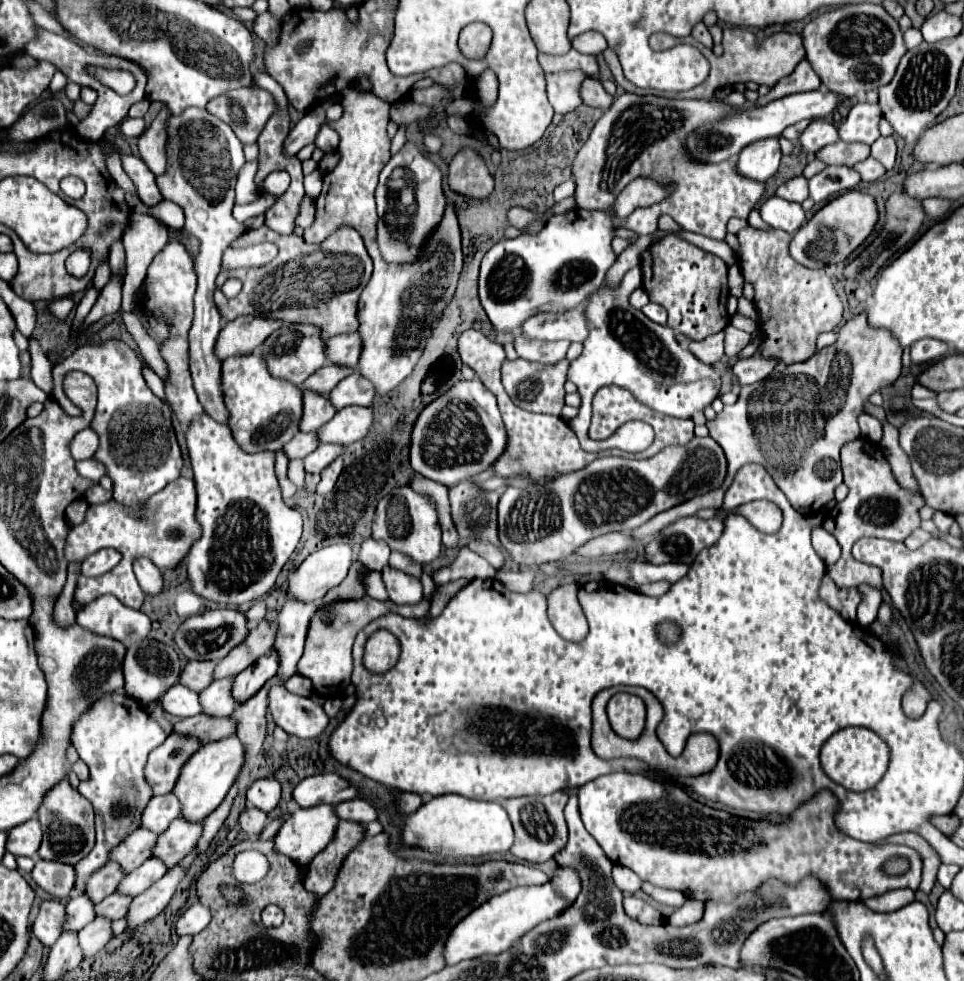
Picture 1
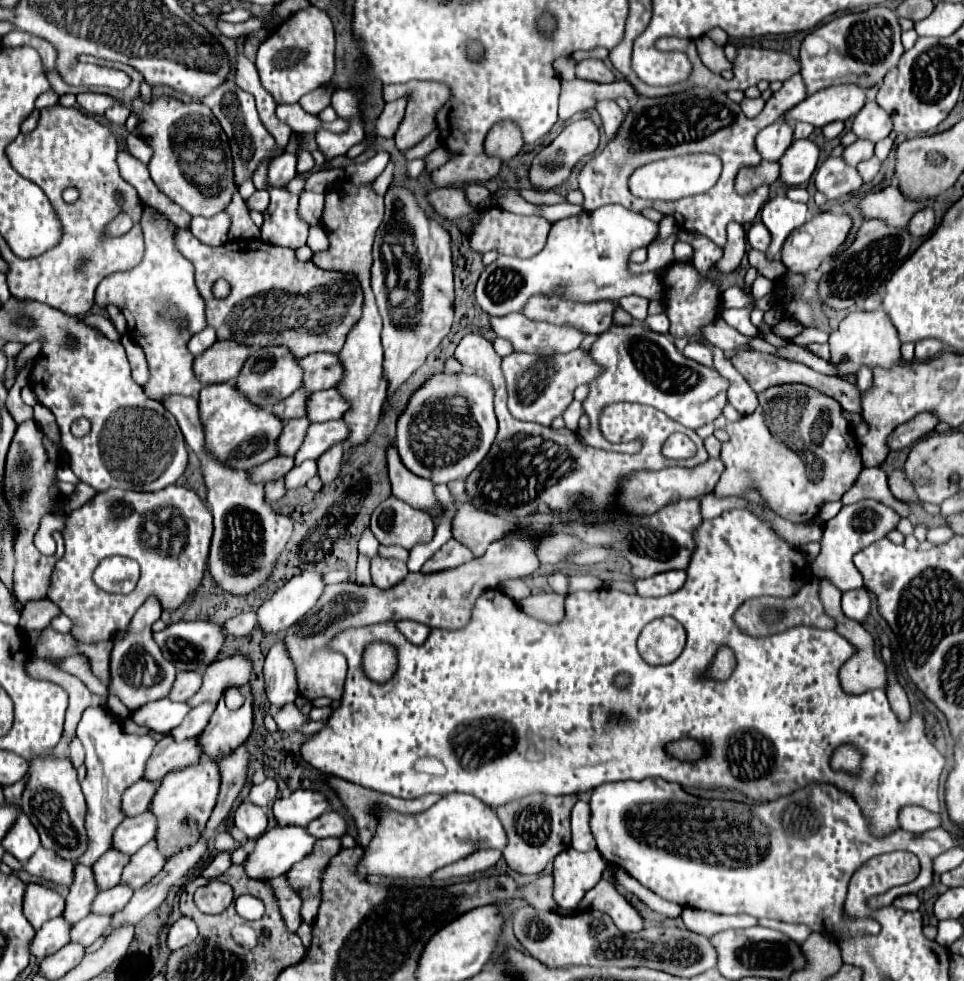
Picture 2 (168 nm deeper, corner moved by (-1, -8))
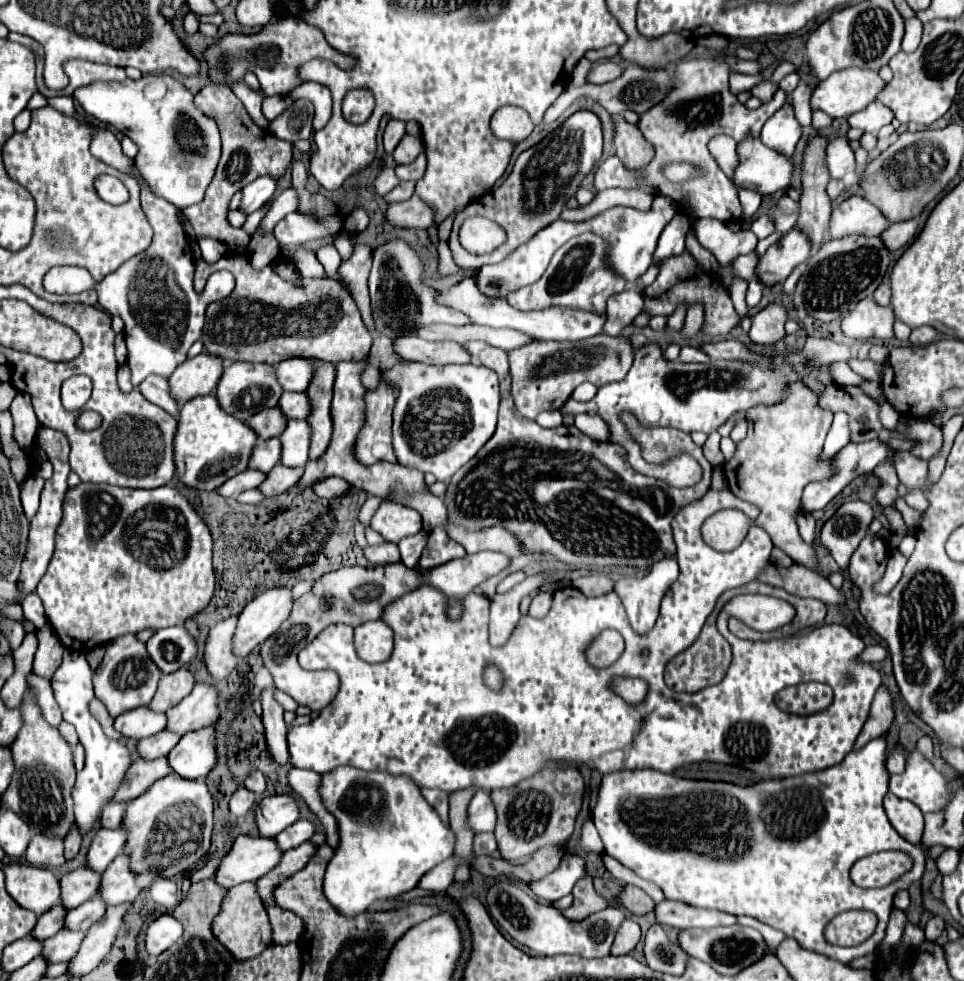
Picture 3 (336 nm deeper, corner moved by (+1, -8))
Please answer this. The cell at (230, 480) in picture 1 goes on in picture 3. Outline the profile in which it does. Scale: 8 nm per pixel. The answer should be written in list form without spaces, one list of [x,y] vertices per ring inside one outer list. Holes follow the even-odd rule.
[[[149,375],[149,377],[139,385],[139,391],[141,391],[141,395],[143,395],[147,401],[159,405],[161,409],[165,409],[167,413],[171,413],[173,417],[179,415],[179,407],[181,407],[181,405],[171,397],[171,393],[169,393],[169,383],[167,383],[165,377],[161,377],[161,375]]]

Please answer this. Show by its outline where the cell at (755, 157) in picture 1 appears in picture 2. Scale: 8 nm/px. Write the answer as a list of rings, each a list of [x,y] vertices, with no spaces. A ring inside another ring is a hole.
[[[775,121],[763,131],[759,131],[755,139],[755,149],[765,161],[779,161],[791,143],[793,143],[793,129],[781,121]]]

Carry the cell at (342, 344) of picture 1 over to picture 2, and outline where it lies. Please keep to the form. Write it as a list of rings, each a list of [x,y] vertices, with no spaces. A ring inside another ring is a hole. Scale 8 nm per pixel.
[[[311,353],[301,363],[305,369],[303,387],[313,393],[337,387],[343,379],[343,365],[337,353]]]

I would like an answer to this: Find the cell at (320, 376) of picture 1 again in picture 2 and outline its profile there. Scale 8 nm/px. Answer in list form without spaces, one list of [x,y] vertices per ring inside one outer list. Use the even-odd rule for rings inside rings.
[[[301,387],[293,395],[289,395],[287,399],[279,401],[273,407],[273,413],[279,415],[283,421],[293,419],[293,417],[303,417],[303,415],[307,415],[307,399],[309,399],[309,391],[305,387]]]

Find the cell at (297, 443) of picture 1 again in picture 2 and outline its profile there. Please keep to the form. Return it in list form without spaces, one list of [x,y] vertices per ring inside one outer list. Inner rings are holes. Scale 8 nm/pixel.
[[[277,455],[275,459],[255,467],[255,479],[265,479],[265,481],[273,481],[279,479],[283,475],[287,475],[293,469],[293,457],[287,455]]]

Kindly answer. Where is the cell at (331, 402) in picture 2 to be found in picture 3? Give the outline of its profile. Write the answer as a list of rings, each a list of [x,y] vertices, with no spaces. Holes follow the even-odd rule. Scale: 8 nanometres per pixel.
[[[283,393],[277,407],[287,419],[307,419],[309,417],[309,399],[305,399],[305,393]]]

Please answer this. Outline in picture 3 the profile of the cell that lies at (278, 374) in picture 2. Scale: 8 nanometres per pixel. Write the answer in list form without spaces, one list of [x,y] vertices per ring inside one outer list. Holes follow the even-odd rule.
[[[231,363],[231,365],[227,365],[223,369],[221,381],[217,383],[217,389],[215,389],[217,403],[221,403],[221,409],[227,415],[233,415],[239,421],[253,417],[257,411],[275,407],[277,399],[281,397],[283,391],[273,375],[273,371],[275,371],[275,367],[269,367],[263,363]]]

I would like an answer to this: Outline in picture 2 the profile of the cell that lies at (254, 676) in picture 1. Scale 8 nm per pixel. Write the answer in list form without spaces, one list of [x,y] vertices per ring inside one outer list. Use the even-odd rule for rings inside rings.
[[[245,685],[245,703],[237,711],[225,709],[223,703],[219,703],[219,715],[211,717],[211,723],[207,725],[207,731],[199,735],[203,739],[203,747],[207,747],[207,755],[211,759],[219,759],[221,753],[231,751],[231,747],[237,747],[243,743],[253,727],[253,691],[251,685]]]

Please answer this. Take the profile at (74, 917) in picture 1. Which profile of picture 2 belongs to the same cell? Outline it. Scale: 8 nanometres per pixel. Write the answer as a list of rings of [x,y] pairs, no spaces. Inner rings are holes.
[[[65,917],[47,921],[45,927],[41,927],[35,933],[35,939],[33,939],[33,945],[31,945],[31,955],[45,959],[45,957],[57,953],[63,945],[69,943],[71,929],[73,929],[73,925]]]

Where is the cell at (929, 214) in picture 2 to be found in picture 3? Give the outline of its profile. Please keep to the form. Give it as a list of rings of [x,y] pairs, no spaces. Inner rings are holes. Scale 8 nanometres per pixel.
[[[911,219],[905,223],[893,223],[893,227],[885,229],[879,237],[885,243],[885,249],[889,253],[895,253],[915,237],[915,231],[917,231],[917,221]]]

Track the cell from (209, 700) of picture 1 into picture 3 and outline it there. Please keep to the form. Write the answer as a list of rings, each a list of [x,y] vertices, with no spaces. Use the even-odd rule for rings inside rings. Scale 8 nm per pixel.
[[[161,731],[161,733],[153,735],[153,737],[141,739],[137,743],[137,753],[139,753],[141,759],[147,759],[147,761],[157,759],[157,757],[165,757],[173,749],[173,745],[177,743],[177,739],[179,737],[173,735],[171,731]]]

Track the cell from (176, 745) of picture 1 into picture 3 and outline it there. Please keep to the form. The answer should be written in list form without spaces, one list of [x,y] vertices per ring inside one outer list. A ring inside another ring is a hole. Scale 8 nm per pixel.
[[[107,803],[103,807],[103,815],[101,815],[101,827],[103,829],[119,829],[123,813],[125,813],[127,803]]]

